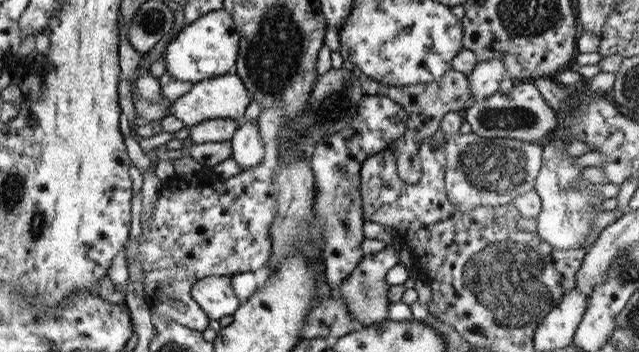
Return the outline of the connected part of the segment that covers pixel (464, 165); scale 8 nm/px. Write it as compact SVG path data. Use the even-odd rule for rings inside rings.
M460 134L447 137L444 144L444 188L448 200L457 211L491 209L505 206L533 189L542 160L537 143L513 138L479 137Z

